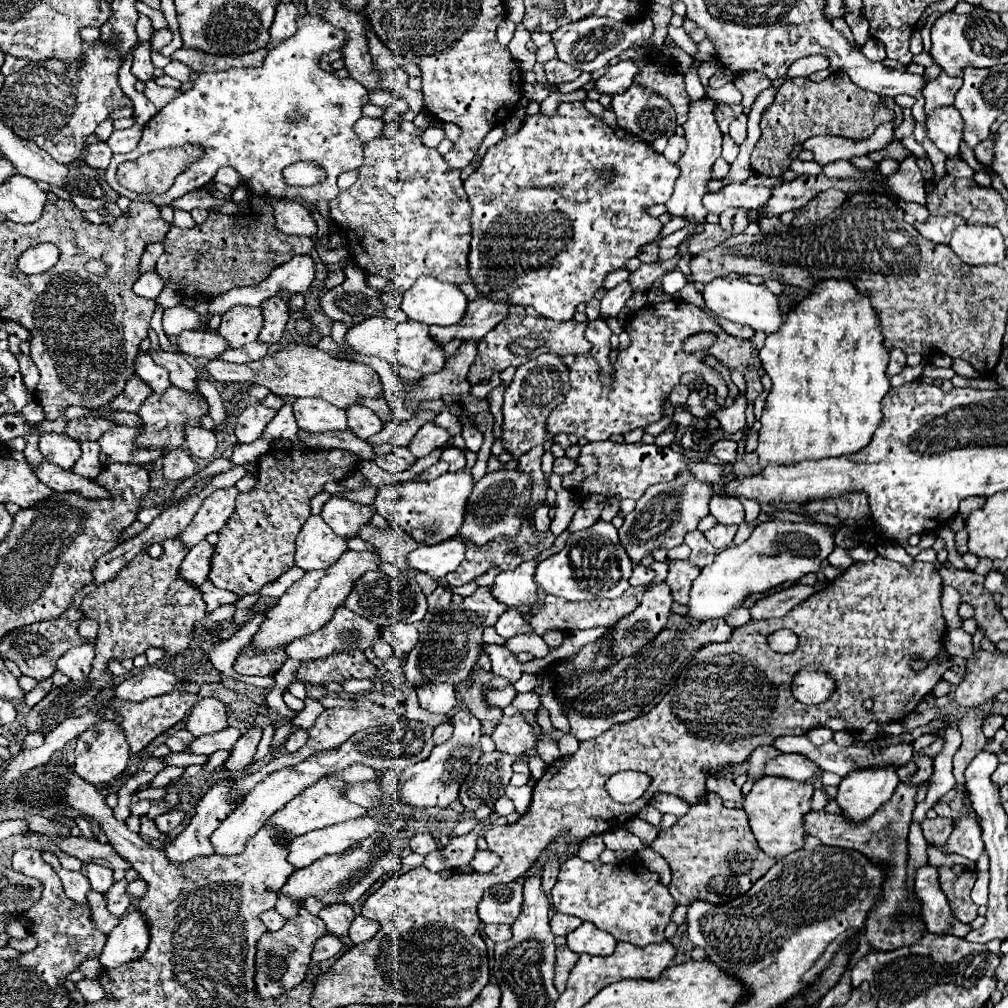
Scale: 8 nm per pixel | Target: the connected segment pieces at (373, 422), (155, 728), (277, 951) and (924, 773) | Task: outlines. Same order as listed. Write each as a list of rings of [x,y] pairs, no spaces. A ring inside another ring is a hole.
[[[355,405],[347,409],[347,419],[349,419],[349,427],[351,431],[359,437],[359,439],[369,439],[375,433],[379,433],[383,429],[381,419],[367,407]]]
[[[167,693],[167,695],[159,695],[159,697],[151,697],[145,699],[141,703],[131,703],[131,701],[118,700],[111,698],[103,704],[103,707],[112,708],[116,712],[123,715],[123,729],[127,731],[127,741],[131,745],[131,753],[139,753],[141,749],[145,749],[153,739],[157,739],[161,733],[165,733],[167,729],[175,727],[179,721],[185,719],[185,715],[191,711],[191,707],[195,707],[195,703],[199,701],[199,695],[179,695],[179,693]]]
[[[297,901],[299,905],[299,915],[289,919],[279,931],[275,933],[265,933],[257,941],[257,973],[255,973],[255,983],[257,983],[257,995],[263,999],[269,997],[279,997],[283,991],[289,991],[291,987],[299,985],[305,979],[305,973],[311,963],[311,951],[317,939],[321,939],[323,933],[327,933],[325,923],[317,917],[311,915],[305,907],[303,901]]]
[[[916,754],[913,756],[913,761],[916,763],[918,767],[917,774],[915,777],[906,778],[903,780],[903,783],[909,785],[918,785],[921,782],[927,781],[930,779],[930,776],[933,773],[933,761],[925,755]]]

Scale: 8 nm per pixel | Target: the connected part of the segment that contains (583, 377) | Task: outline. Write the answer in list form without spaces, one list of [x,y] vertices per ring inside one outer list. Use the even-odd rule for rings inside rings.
[[[665,301],[651,307],[643,307],[637,313],[629,315],[631,319],[625,323],[625,331],[631,337],[629,349],[621,351],[617,361],[613,363],[613,385],[611,389],[603,385],[601,381],[601,369],[599,363],[587,353],[579,355],[573,365],[569,365],[569,381],[571,391],[567,393],[565,401],[551,411],[547,419],[547,429],[557,433],[573,433],[575,437],[585,437],[587,441],[605,441],[609,435],[627,433],[633,429],[643,429],[653,421],[661,419],[661,405],[673,391],[673,387],[679,383],[681,373],[685,371],[697,371],[701,377],[715,387],[715,395],[721,399],[727,399],[727,383],[723,377],[707,367],[703,363],[705,355],[717,357],[725,367],[735,367],[741,373],[745,367],[761,367],[761,359],[757,353],[753,353],[751,341],[739,341],[731,335],[727,335],[717,323],[713,323],[705,311],[691,303],[683,301]],[[697,333],[713,333],[717,335],[717,343],[713,343],[709,349],[701,349],[697,353],[685,353],[683,351],[683,339],[697,335]]]

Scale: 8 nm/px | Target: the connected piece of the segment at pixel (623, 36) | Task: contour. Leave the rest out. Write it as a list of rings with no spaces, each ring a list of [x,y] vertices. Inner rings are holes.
[[[587,17],[579,19],[575,23],[569,23],[567,27],[559,27],[557,31],[551,33],[551,41],[557,47],[557,57],[563,63],[569,63],[571,67],[579,71],[593,73],[601,67],[605,67],[613,57],[621,55],[629,47],[641,47],[649,41],[653,33],[653,21],[643,19],[643,21],[613,21],[607,17]]]

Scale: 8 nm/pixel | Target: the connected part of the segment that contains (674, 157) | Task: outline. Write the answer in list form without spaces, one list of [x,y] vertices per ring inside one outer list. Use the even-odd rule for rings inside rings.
[[[673,135],[673,137],[669,137],[669,145],[667,145],[667,149],[663,151],[663,155],[665,155],[671,163],[677,163],[679,157],[683,155],[685,147],[687,147],[685,137],[681,137],[681,135]]]

